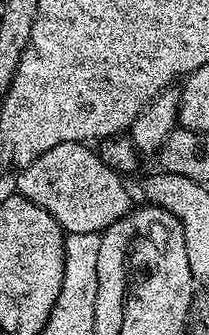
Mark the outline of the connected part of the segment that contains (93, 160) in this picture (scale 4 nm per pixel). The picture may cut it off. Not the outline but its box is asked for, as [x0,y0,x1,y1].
[16,141,134,233]

